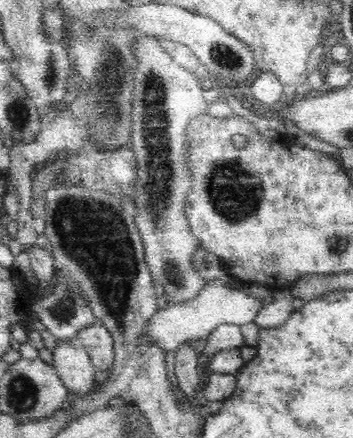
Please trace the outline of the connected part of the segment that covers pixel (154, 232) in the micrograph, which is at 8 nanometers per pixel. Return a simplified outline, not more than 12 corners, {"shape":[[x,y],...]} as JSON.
{"shape":[[158,39],[129,44],[134,220],[168,302],[207,285],[182,200],[205,85]]}

